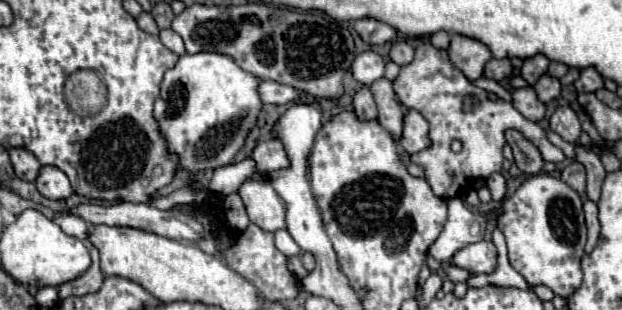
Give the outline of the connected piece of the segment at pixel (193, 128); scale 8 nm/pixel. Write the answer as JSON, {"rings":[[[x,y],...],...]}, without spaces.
{"rings":[[[195,53],[179,57],[177,65],[169,69],[161,81],[161,93],[155,99],[153,117],[159,123],[159,131],[167,143],[167,151],[179,157],[181,169],[189,173],[199,173],[229,165],[233,161],[235,153],[243,147],[243,141],[261,111],[257,83],[257,77],[239,69],[231,57],[215,53]]]}

